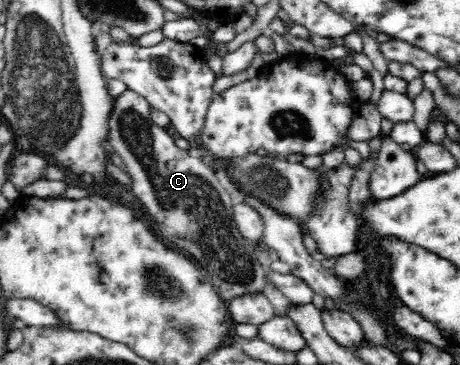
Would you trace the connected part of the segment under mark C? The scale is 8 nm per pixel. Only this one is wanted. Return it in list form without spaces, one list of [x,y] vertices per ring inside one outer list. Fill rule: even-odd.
[[[129,88],[125,89],[124,92],[121,92],[117,98],[114,98],[113,110],[111,114],[109,114],[109,136],[108,136],[108,146],[111,150],[115,151],[117,155],[123,159],[123,164],[131,176],[131,188],[132,193],[143,202],[143,204],[147,207],[147,210],[151,216],[153,216],[153,220],[157,224],[159,224],[159,229],[161,229],[161,234],[159,234],[159,239],[163,241],[168,247],[171,246],[175,252],[182,254],[183,256],[191,256],[193,258],[193,262],[197,260],[197,264],[203,268],[203,272],[207,275],[209,280],[212,282],[212,285],[216,288],[216,291],[220,294],[220,297],[228,302],[230,299],[235,299],[238,296],[250,293],[250,292],[261,292],[263,290],[263,286],[265,284],[266,279],[266,267],[259,263],[259,254],[261,246],[258,243],[251,242],[244,238],[237,229],[233,218],[233,204],[231,203],[231,199],[229,199],[229,194],[225,191],[223,187],[223,183],[217,177],[217,172],[213,169],[212,166],[209,166],[204,160],[201,158],[194,158],[189,155],[187,150],[177,148],[174,143],[173,138],[169,136],[169,134],[163,130],[161,127],[156,127],[152,125],[151,119],[149,119],[150,105],[148,101],[143,97],[138,95],[137,92],[131,90]]]

